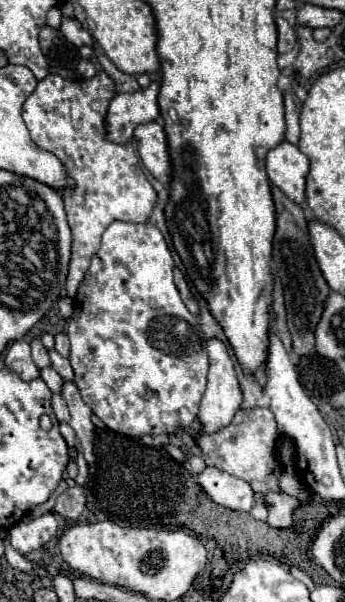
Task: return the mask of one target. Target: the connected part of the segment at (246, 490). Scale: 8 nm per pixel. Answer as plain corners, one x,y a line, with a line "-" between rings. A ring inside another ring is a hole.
206,467
198,475
198,483
210,495
210,499
222,507
234,511
250,511
256,505
252,487
230,473
224,473
216,467

